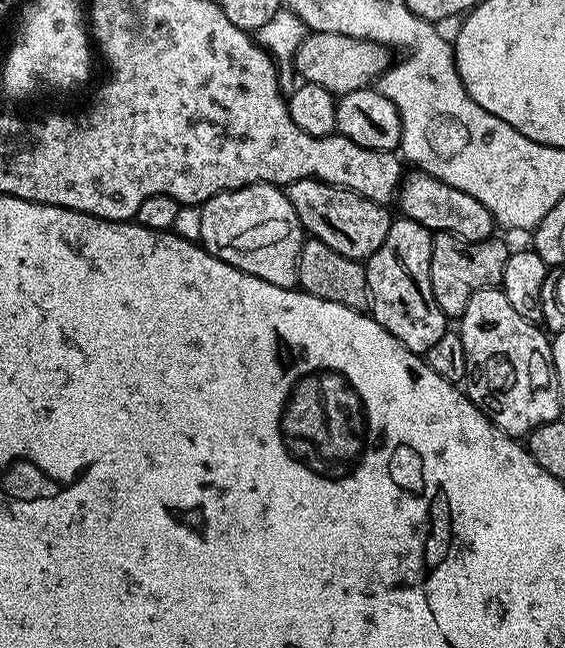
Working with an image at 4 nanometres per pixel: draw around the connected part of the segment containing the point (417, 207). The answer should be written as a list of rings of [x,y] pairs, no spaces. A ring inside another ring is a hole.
[[[419,170],[409,173],[403,180],[398,193],[398,205],[402,210],[401,215],[405,219],[418,222],[426,226],[429,232],[452,232],[463,240],[478,242],[479,240],[493,239],[498,225],[495,218],[478,202],[478,198],[470,198],[462,190],[434,178],[430,174]]]

